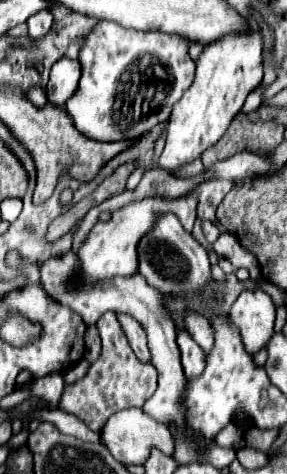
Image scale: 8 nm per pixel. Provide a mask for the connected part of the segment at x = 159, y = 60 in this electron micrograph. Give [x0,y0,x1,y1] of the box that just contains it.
[64,21,194,141]

